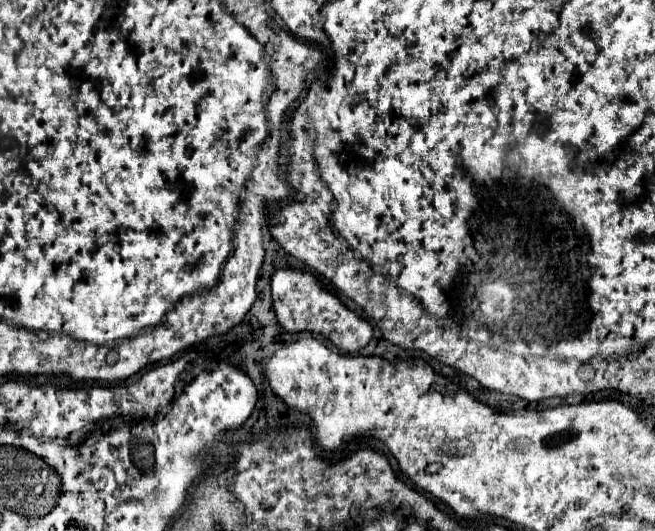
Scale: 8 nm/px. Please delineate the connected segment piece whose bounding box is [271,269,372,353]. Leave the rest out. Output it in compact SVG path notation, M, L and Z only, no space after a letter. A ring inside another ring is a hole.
M278 269L271 277L271 294L278 323L288 333L318 333L332 341L340 351L360 351L372 339L372 325L350 311L334 293L330 293L312 273L300 269Z

